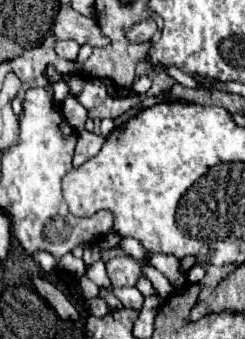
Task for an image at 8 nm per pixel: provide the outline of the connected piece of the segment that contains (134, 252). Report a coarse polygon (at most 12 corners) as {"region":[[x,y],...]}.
{"region":[[120,236],[124,254],[143,264],[144,248],[138,240]]}

